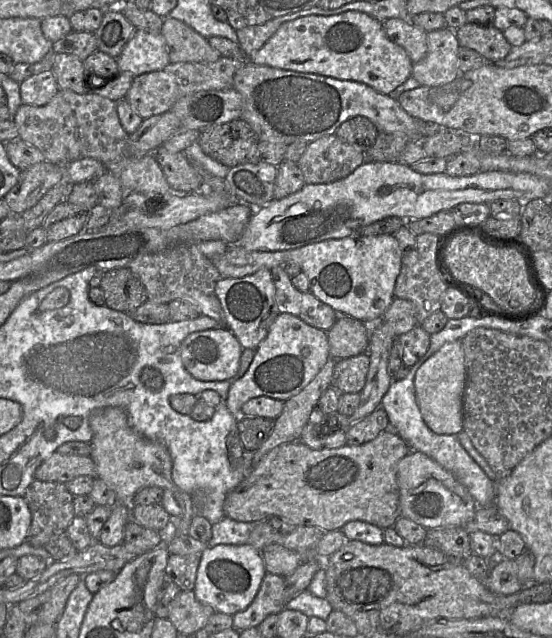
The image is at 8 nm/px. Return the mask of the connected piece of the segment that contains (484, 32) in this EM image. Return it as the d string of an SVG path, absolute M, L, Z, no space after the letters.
M467 22L455 30L460 47L475 50L483 56L485 62L497 62L511 50L512 45L506 40L503 31L492 24Z

